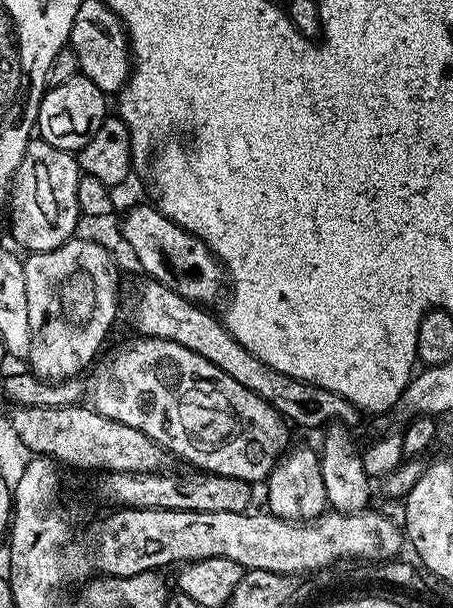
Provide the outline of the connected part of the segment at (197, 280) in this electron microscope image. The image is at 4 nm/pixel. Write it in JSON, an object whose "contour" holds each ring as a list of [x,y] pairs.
{"contour":[[[155,206],[130,208],[120,231],[149,280],[166,285],[166,289],[197,305],[212,305],[208,303],[219,297],[223,287],[225,290],[226,272],[212,250],[201,239],[167,219]]]}

